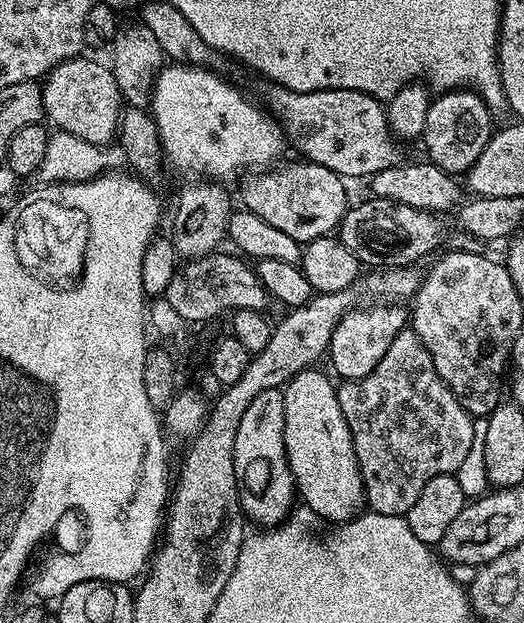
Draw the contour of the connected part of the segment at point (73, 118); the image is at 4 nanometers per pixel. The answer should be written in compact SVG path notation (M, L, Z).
M88 55L72 57L55 66L50 73L46 73L41 85L41 98L45 108L45 117L57 124L56 128L63 133L74 133L79 139L87 139L87 143L96 145L108 145L117 136L117 124L121 118L123 100L119 87L115 83L115 75L110 66L103 60L92 61Z

